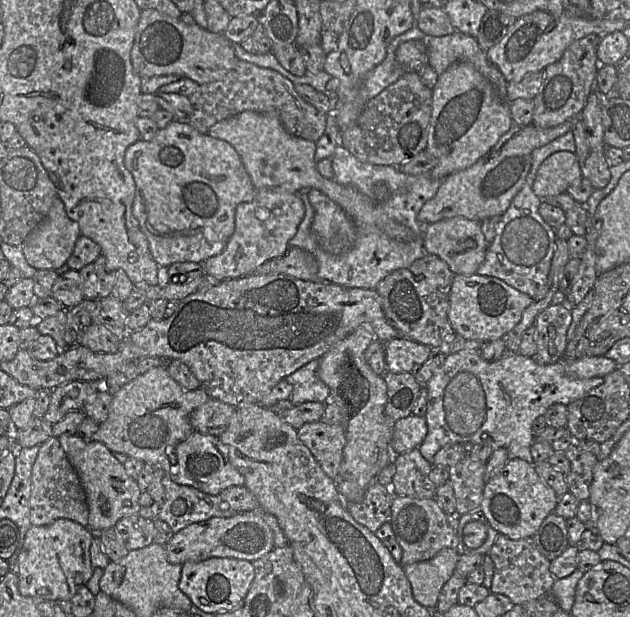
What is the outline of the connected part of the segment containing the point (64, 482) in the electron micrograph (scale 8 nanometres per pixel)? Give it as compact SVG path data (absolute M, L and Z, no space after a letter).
M51 436L40 445L32 469L30 495L30 522L32 526L42 526L65 518L88 526L89 506L81 480L69 462L58 437Z

